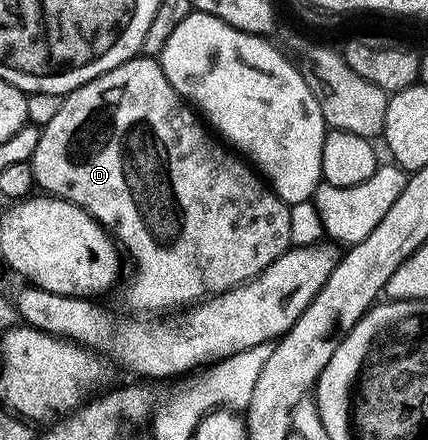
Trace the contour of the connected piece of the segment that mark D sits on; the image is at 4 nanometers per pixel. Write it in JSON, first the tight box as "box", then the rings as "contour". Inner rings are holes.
{"box":[28,54,292,314],"contour":[[[141,54],[134,56],[120,66],[92,78],[87,84],[81,84],[76,90],[66,93],[59,104],[62,105],[51,114],[50,121],[44,126],[41,125],[40,142],[36,142],[34,157],[28,161],[34,172],[34,183],[43,193],[83,208],[125,251],[126,248],[130,251],[130,260],[134,263],[134,277],[126,284],[126,304],[134,311],[131,313],[170,314],[175,310],[185,310],[210,299],[211,296],[219,296],[221,292],[255,280],[264,269],[272,266],[272,262],[276,262],[276,258],[280,258],[292,247],[289,238],[291,205],[284,203],[269,183],[241,155],[235,154],[225,143],[215,139],[211,129],[200,119],[199,113],[183,100],[172,82],[168,82],[161,63],[155,57]]]}

